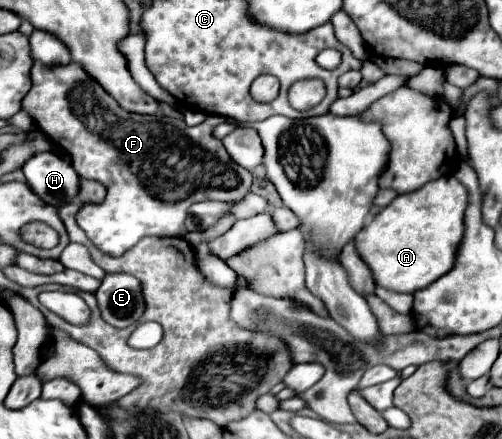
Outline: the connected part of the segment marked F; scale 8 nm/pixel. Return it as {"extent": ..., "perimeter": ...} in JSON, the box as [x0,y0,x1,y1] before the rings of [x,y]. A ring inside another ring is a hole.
{"extent":[22,62,252,256],"perimeter":[[[34,62],[32,66],[32,90],[22,100],[22,108],[32,116],[38,128],[54,138],[60,148],[72,156],[72,166],[82,178],[94,178],[102,182],[108,190],[104,202],[84,204],[76,222],[84,230],[88,239],[106,254],[120,256],[130,250],[138,240],[146,236],[186,236],[186,216],[194,202],[202,200],[240,200],[250,192],[252,174],[250,170],[238,166],[226,152],[222,140],[212,136],[212,128],[224,122],[222,116],[210,114],[202,124],[190,128],[184,120],[170,118],[164,114],[134,114],[124,110],[110,94],[82,68],[78,62],[66,66],[46,66]],[[182,170],[194,170],[196,190],[182,200]]]}

